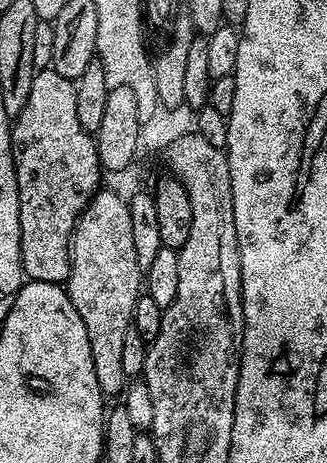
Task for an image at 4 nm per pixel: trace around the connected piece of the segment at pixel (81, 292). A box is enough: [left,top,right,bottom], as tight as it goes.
[64,188,144,395]

